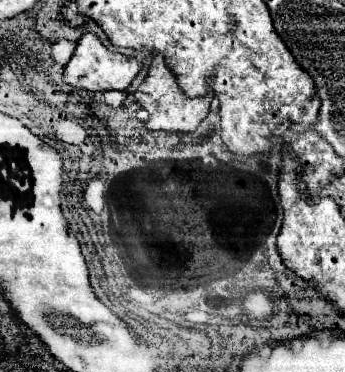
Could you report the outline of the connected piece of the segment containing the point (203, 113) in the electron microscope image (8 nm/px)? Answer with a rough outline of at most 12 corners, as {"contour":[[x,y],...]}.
{"contour":[[155,55],[133,97],[149,129],[189,133],[207,117],[213,91],[185,97]]}

